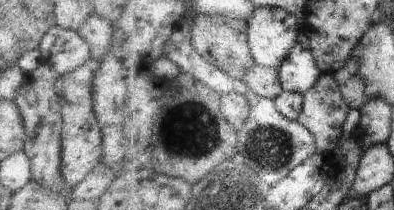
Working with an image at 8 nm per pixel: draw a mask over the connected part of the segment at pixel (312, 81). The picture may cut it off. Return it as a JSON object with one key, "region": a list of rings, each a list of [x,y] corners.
{"region":[[[302,34],[299,39],[297,47],[294,47],[290,58],[286,59],[279,71],[285,91],[306,95],[317,87],[324,74],[318,66],[311,37]]]}

